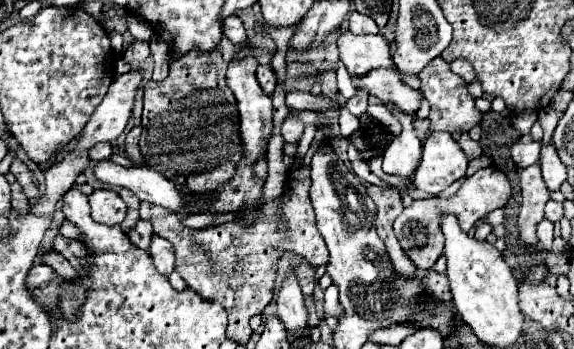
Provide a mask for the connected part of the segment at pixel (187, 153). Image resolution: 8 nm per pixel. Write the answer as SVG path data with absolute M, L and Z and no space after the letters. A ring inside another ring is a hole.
M222 38L218 42L216 50L210 50L210 54L198 54L198 50L190 50L182 60L176 60L170 64L170 74L164 82L148 82L144 86L144 112L142 112L142 138L140 138L140 150L146 166L152 170L158 170L164 178L170 178L172 182L178 182L192 190L194 194L204 194L206 190L216 190L220 184L228 182L234 172L236 164L242 158L242 144L240 144L240 120L236 102L218 104L218 86L226 86L226 68L230 60L236 54L236 46ZM186 62L196 64L196 70L192 72L186 68ZM172 68L186 68L186 84L174 84L170 82Z

